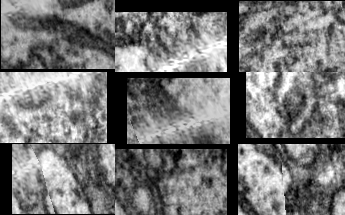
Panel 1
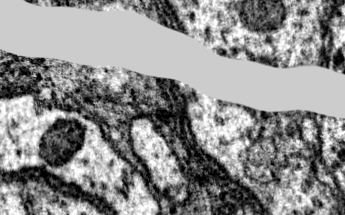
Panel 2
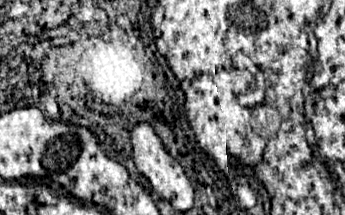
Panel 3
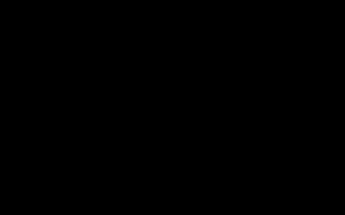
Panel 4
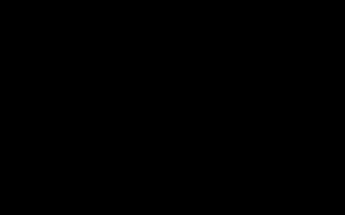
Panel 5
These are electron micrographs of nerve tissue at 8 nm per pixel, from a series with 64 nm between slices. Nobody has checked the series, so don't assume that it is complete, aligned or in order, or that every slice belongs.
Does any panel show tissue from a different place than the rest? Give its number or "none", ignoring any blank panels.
none

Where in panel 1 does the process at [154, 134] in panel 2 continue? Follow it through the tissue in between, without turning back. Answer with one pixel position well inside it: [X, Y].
[56, 178]

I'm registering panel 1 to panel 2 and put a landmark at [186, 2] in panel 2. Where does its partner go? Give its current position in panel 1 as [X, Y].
[179, 95]

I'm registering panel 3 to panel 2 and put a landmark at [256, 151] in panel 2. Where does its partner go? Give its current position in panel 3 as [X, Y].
[260, 119]

